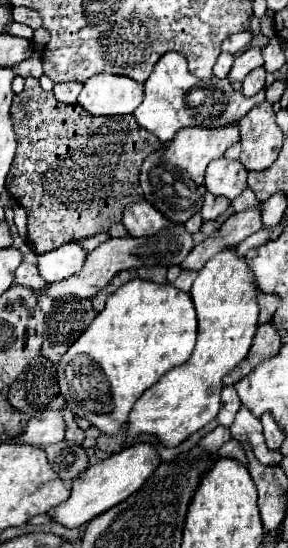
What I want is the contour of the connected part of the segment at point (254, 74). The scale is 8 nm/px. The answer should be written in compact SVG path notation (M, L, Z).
M257 67L257 69L253 69L253 71L243 79L243 89L241 89L241 93L243 93L245 97L253 97L253 95L259 93L263 87L265 87L265 69L263 69L263 67Z

